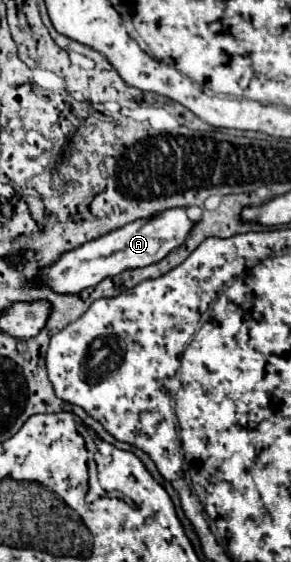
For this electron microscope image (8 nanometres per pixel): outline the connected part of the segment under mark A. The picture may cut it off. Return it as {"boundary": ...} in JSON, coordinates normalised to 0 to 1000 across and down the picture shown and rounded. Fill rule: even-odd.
{"boundary":[[[588,370],[588,374],[567,374],[505,391],[464,391],[409,409],[388,409],[320,431],[299,431],[230,452],[216,452],[182,473],[168,473],[141,484],[141,495],[189,520],[265,523],[306,509],[340,505],[354,495],[416,488],[423,480],[512,473],[512,470],[560,463],[581,448],[595,448],[601,441],[615,441],[636,431],[636,423],[649,420],[663,402],[670,402],[670,395],[649,391],[636,370]]]}

